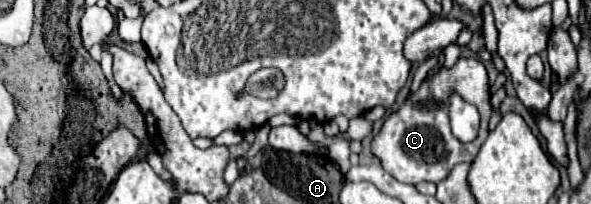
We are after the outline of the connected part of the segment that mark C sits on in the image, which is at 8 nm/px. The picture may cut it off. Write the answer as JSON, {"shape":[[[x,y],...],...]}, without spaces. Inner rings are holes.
{"shape":[[[459,58],[451,70],[441,68],[437,76],[433,76],[431,80],[423,80],[421,88],[413,92],[401,104],[401,108],[385,120],[381,132],[373,140],[373,154],[381,160],[383,168],[391,176],[395,176],[399,182],[417,184],[417,182],[429,180],[437,184],[449,176],[455,164],[473,162],[473,158],[477,156],[481,144],[485,142],[489,134],[489,118],[493,114],[493,106],[489,98],[491,98],[489,78],[487,78],[487,70],[483,62],[477,58]],[[453,90],[457,90],[465,102],[471,102],[473,106],[477,106],[481,114],[481,130],[471,144],[461,144],[451,134],[449,94]]]}

